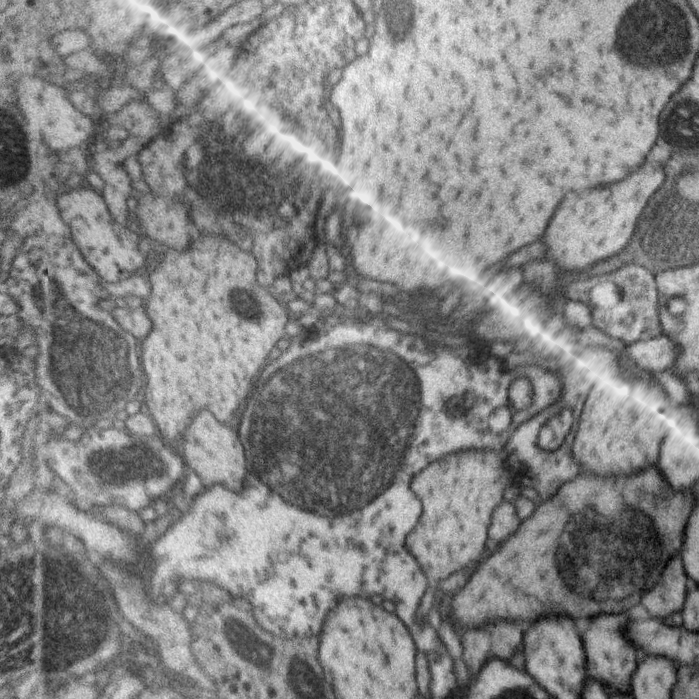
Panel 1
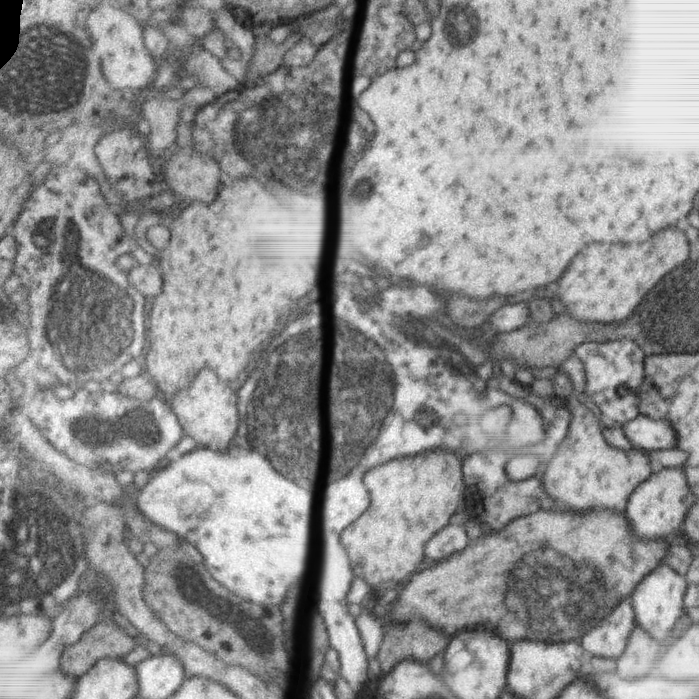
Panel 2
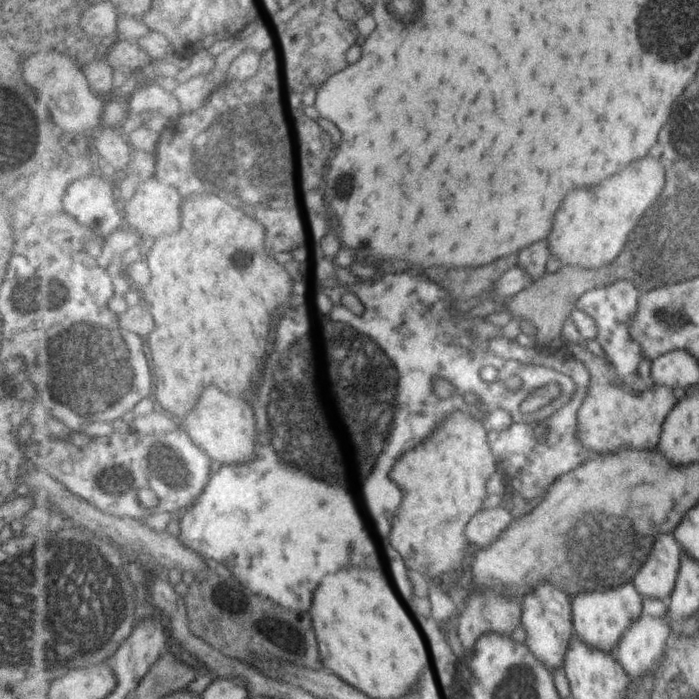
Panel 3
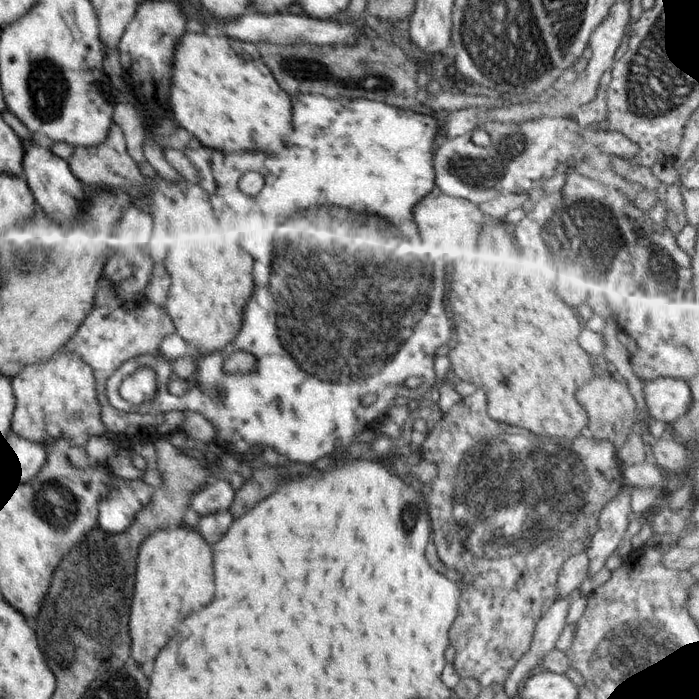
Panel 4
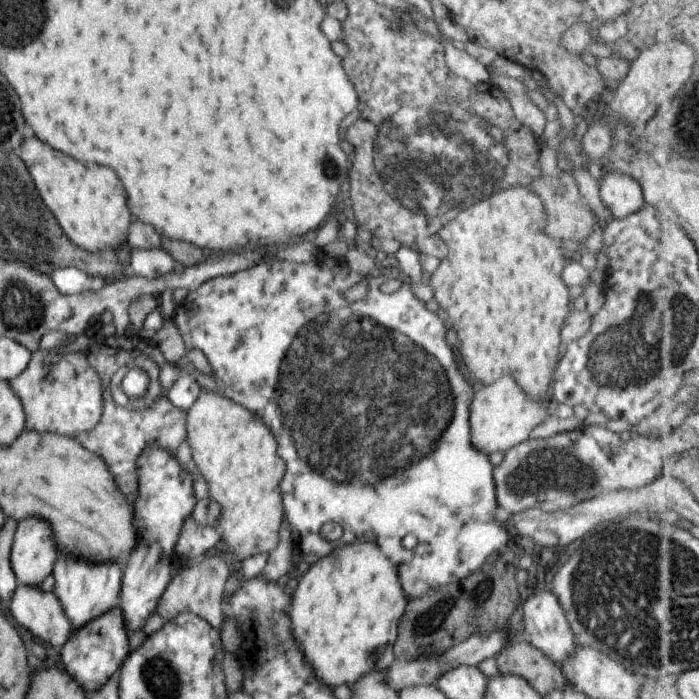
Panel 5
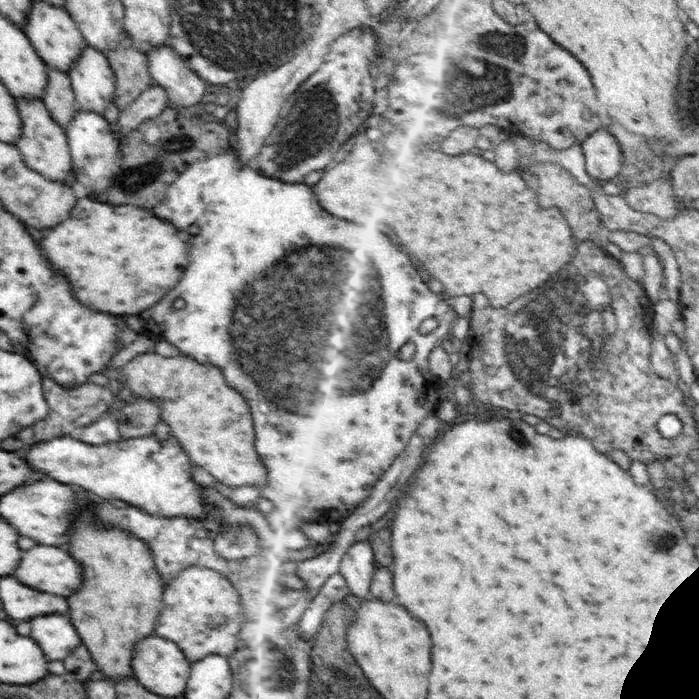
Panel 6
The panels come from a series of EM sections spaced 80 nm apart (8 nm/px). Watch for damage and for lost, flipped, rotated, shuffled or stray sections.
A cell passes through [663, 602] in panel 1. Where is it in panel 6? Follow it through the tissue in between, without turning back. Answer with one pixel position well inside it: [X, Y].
[50, 571]

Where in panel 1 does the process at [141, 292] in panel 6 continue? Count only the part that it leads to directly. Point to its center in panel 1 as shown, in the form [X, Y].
[372, 662]

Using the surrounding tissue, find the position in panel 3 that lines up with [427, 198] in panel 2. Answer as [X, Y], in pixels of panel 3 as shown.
[401, 187]

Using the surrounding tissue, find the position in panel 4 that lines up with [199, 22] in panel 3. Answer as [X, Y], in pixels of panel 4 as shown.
[633, 591]

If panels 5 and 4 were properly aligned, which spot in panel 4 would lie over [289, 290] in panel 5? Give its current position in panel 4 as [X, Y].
[330, 425]

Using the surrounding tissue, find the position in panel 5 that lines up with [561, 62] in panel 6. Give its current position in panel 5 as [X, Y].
[688, 265]

